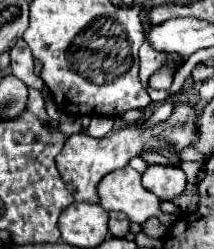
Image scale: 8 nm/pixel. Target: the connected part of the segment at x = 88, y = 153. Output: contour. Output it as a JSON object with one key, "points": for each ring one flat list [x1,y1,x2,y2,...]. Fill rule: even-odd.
{"points":[[189,101,175,105,171,117,159,125,153,125,151,129,141,129,141,125,125,125,121,129,113,129,111,135,105,135,101,139,95,139,87,133,75,133,65,141,63,151,57,155,57,171,63,177,63,183,67,185,69,193,75,201,87,201,87,203,99,203,97,197,97,183,111,171,123,169,133,157,141,157,143,153,161,153,173,149,173,153,179,153,187,147,193,147,197,143,197,109]]}

